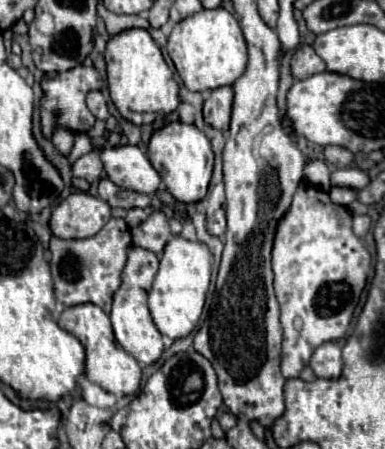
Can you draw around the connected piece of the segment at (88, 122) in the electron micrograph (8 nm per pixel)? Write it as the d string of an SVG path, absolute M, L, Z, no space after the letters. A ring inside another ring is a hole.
M76 66L72 70L66 72L56 72L56 74L48 74L42 80L42 90L44 90L44 98L42 98L42 132L44 136L52 136L52 130L62 124L64 128L72 130L72 132L86 132L94 126L96 118L92 116L92 112L86 108L86 94L90 90L100 90L102 88L102 78L98 74L96 68L86 68L86 66ZM54 110L60 110L60 116L54 118Z

